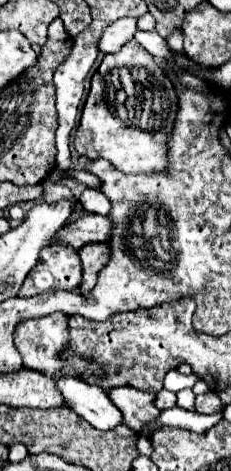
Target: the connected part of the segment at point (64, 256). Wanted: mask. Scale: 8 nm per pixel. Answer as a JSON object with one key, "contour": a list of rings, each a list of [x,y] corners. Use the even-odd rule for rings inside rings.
{"contour":[[[55,242],[41,250],[41,262],[25,278],[19,298],[29,298],[43,292],[75,290],[81,282],[79,250],[65,242]]]}

